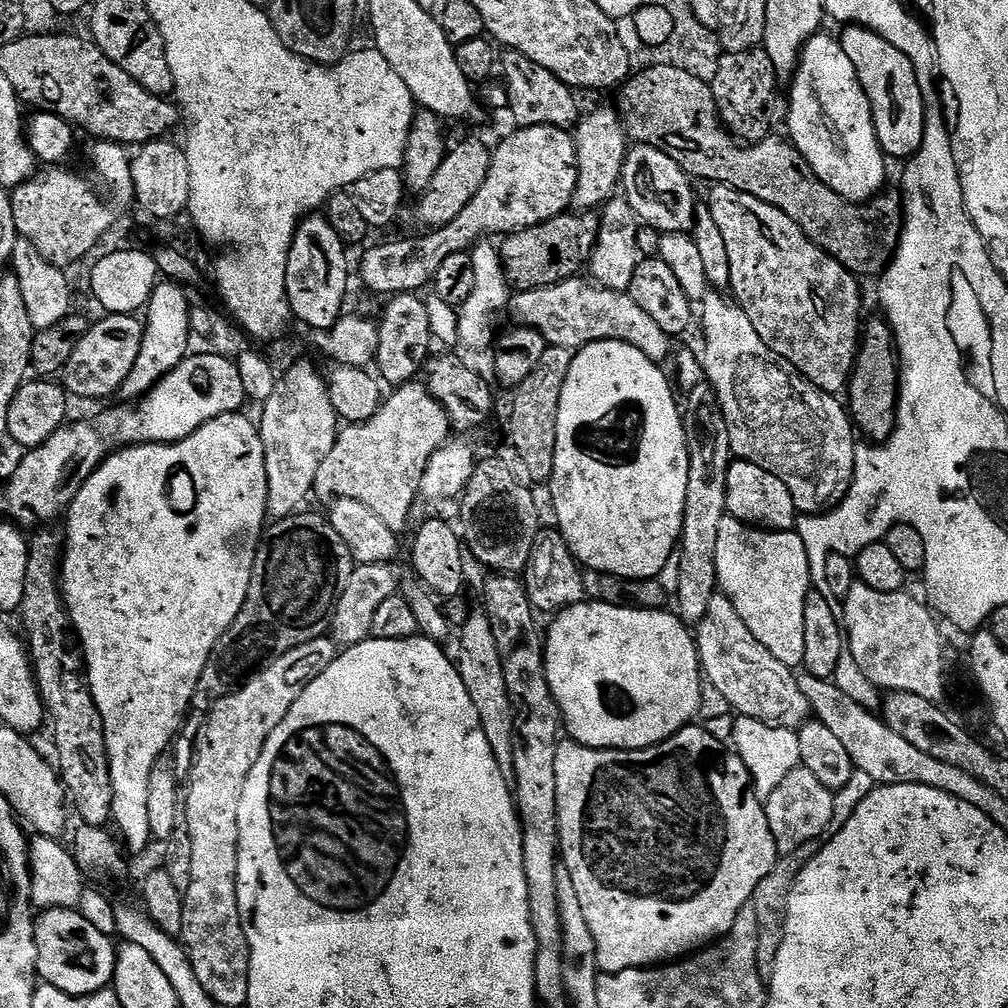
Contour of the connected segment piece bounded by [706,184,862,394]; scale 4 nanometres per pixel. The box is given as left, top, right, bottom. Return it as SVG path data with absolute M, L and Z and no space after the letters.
M712 184L709 189L706 206L714 214L718 230L722 230L730 258L730 292L746 318L754 322L758 338L774 350L777 358L784 359L785 365L795 368L807 383L821 392L843 393L852 379L862 335L861 281L815 244L796 221L782 214L782 210L728 184Z

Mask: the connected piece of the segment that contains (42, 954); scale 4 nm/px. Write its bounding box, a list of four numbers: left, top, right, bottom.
[35,908,117,996]

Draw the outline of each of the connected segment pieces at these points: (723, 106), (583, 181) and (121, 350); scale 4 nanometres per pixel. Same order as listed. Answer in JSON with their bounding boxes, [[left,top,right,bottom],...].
[[710,46,778,146],[572,107,630,210],[62,315,144,400]]

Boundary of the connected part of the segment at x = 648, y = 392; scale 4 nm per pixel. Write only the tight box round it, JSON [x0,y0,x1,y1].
[550,340,690,582]

